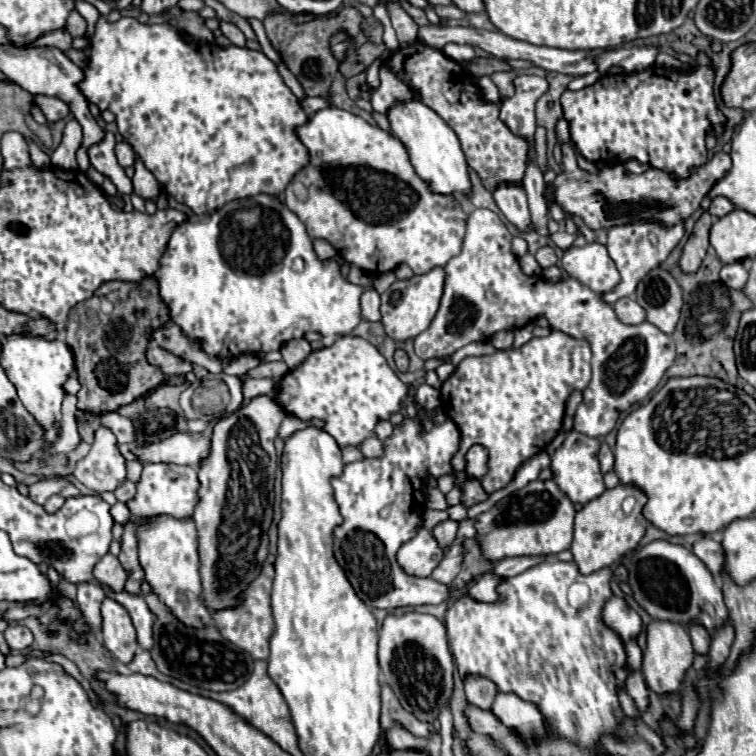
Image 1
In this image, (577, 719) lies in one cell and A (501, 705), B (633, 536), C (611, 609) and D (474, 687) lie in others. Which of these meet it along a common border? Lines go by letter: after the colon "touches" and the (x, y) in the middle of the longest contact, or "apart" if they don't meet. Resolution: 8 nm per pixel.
A: touches (531, 704)
B: touches (589, 573)
C: touches (606, 622)
D: touches (484, 677)

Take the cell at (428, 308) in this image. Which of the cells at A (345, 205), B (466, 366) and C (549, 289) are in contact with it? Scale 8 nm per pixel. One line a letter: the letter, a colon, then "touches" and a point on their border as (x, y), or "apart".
A: touches (428, 271)
B: apart
C: touches (438, 306)

